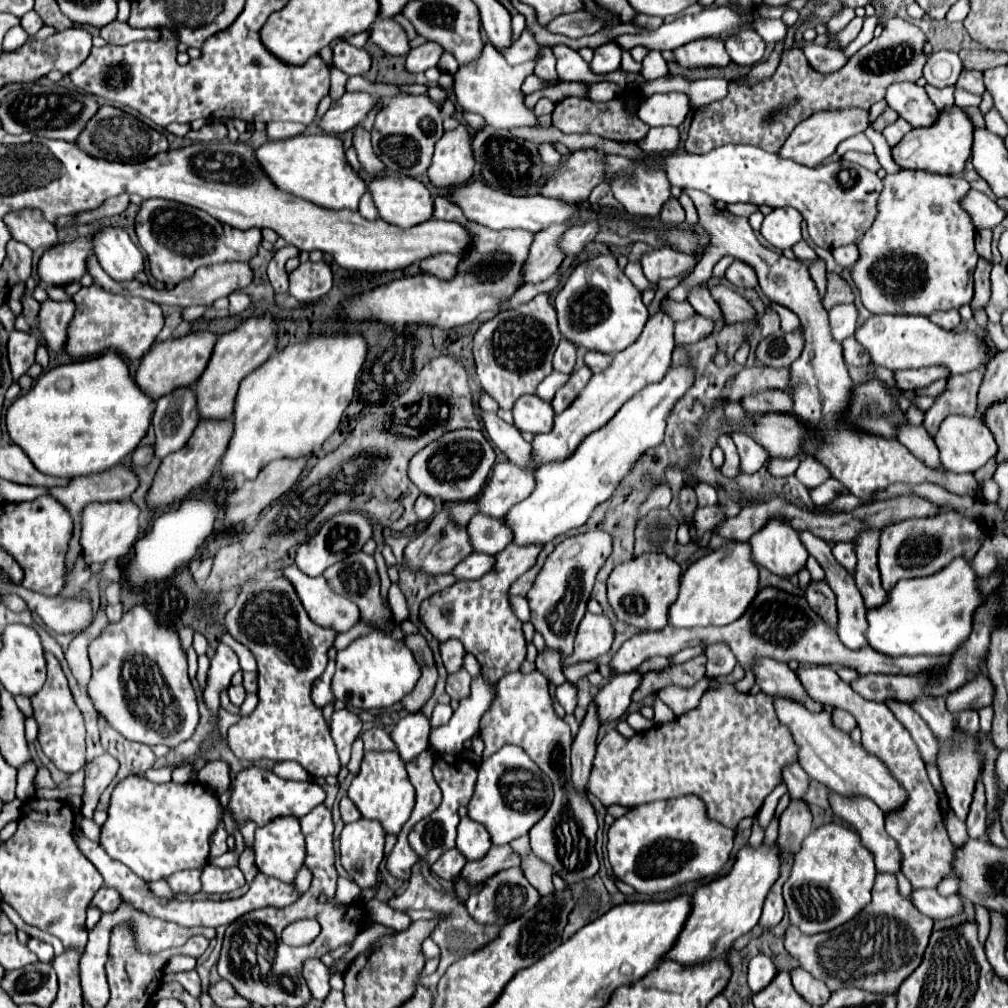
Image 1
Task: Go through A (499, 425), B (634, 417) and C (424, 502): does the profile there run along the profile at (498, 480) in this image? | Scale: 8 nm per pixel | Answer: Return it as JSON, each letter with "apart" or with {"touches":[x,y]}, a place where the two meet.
{"A":{"touches":[515,464]},"B":{"touches":[524,497]},"C":"apart"}

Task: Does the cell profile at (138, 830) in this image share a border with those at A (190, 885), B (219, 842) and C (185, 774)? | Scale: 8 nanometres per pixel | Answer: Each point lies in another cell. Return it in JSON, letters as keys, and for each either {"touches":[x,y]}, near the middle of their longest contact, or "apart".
{"A":{"touches":[183,870]},"B":{"touches":[210,839]},"C":{"touches":[179,782]}}

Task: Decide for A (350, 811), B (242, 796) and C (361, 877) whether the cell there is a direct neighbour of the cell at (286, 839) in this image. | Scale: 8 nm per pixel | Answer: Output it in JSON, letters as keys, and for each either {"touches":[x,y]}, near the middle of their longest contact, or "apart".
{"A":"apart","B":{"touches":[279,816]},"C":"apart"}

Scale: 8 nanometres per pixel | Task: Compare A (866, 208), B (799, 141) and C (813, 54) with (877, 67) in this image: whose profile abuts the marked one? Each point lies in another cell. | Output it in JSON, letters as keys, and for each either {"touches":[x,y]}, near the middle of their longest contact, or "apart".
{"A":{"touches":[733,143]},"B":{"touches":[819,111]},"C":{"touches":[815,69]}}

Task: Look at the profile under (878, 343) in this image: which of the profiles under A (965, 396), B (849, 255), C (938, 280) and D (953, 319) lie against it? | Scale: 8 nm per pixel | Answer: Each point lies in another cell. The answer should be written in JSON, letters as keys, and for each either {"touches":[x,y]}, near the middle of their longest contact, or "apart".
{"A":{"touches":[969,370]},"B":"apart","C":{"touches":[901,314]},"D":{"touches":[939,326]}}

